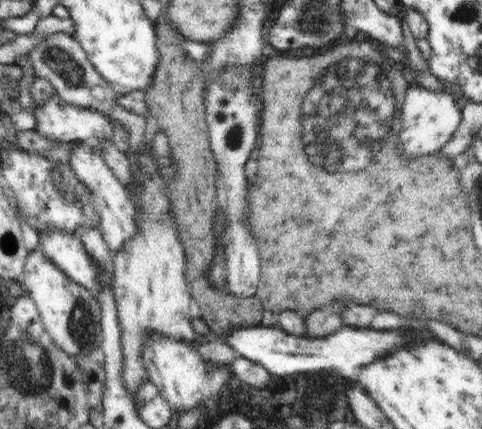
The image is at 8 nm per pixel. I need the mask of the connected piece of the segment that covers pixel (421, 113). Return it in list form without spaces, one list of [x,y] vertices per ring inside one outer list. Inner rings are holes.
[[[420,86],[405,90],[401,108],[401,127],[397,140],[400,156],[426,156],[441,148],[452,138],[462,120],[462,107],[447,92],[436,92]]]

